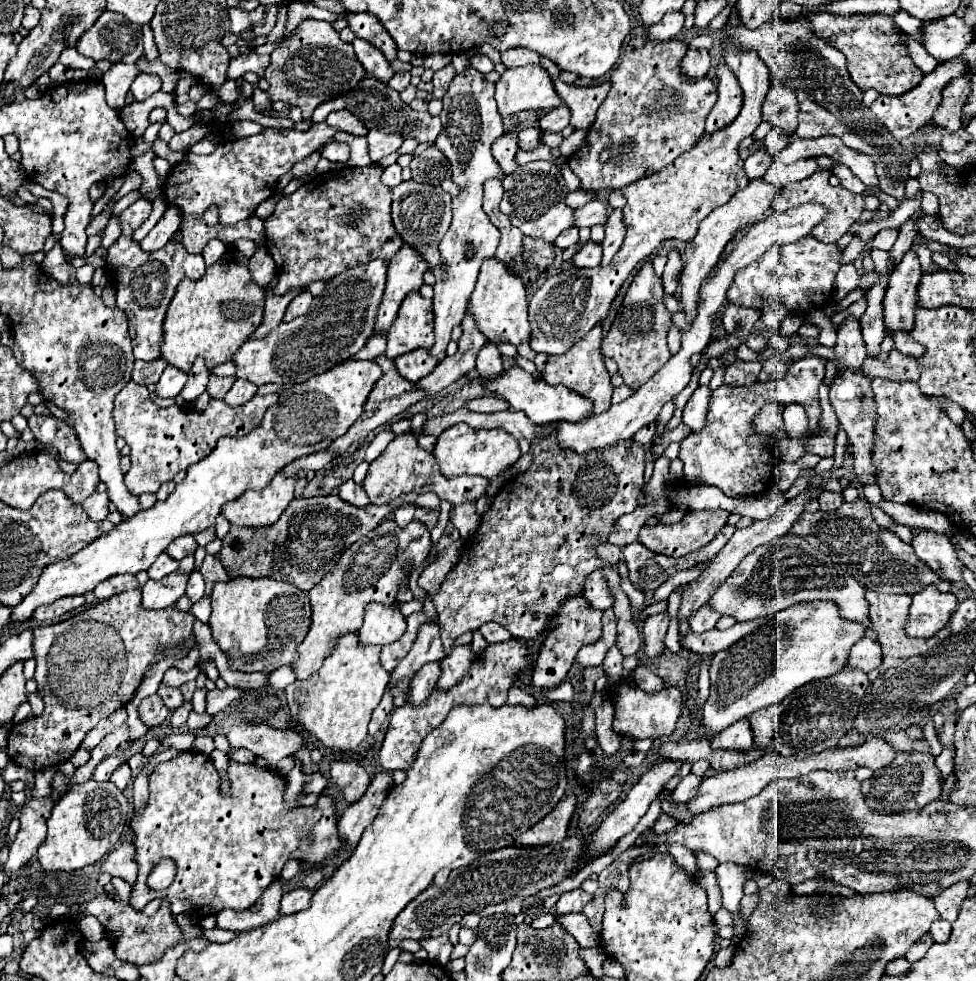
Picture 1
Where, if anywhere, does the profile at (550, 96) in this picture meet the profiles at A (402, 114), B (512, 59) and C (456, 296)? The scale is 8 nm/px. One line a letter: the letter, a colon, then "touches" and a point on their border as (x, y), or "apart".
A: apart
B: touches (523, 65)
C: touches (496, 102)

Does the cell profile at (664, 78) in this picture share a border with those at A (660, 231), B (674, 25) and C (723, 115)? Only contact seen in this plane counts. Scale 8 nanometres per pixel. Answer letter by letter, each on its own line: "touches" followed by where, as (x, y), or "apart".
A: touches (680, 154)
B: touches (659, 39)
C: touches (712, 108)

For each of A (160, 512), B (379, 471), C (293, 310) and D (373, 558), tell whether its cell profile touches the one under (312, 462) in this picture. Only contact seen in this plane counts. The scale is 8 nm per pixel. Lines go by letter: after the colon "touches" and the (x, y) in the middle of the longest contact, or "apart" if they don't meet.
A: touches (303, 457)
B: apart
C: apart
D: apart

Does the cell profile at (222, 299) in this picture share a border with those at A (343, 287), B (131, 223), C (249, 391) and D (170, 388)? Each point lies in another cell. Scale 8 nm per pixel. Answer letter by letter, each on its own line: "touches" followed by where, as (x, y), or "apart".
A: touches (240, 348)
B: touches (169, 305)
C: apart
D: touches (177, 367)

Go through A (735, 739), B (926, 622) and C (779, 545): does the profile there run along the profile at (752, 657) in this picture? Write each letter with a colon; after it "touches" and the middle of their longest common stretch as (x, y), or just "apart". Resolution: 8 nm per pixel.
A: touches (729, 726)
B: apart
C: touches (824, 599)

